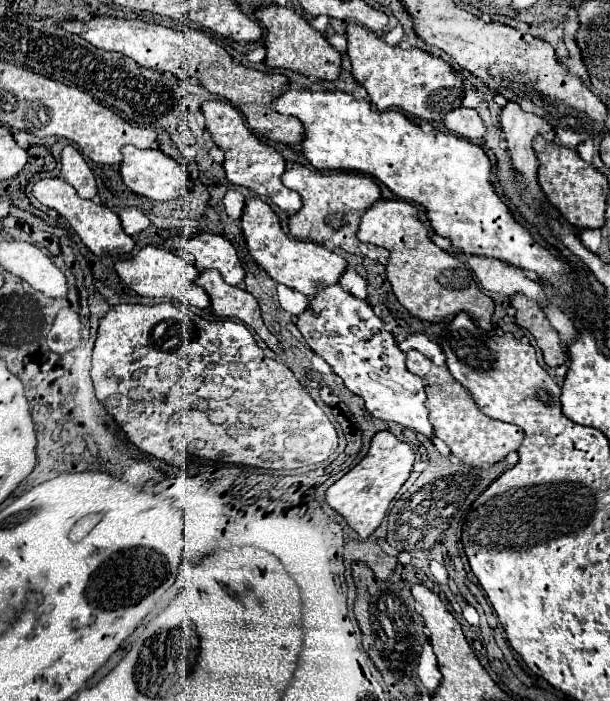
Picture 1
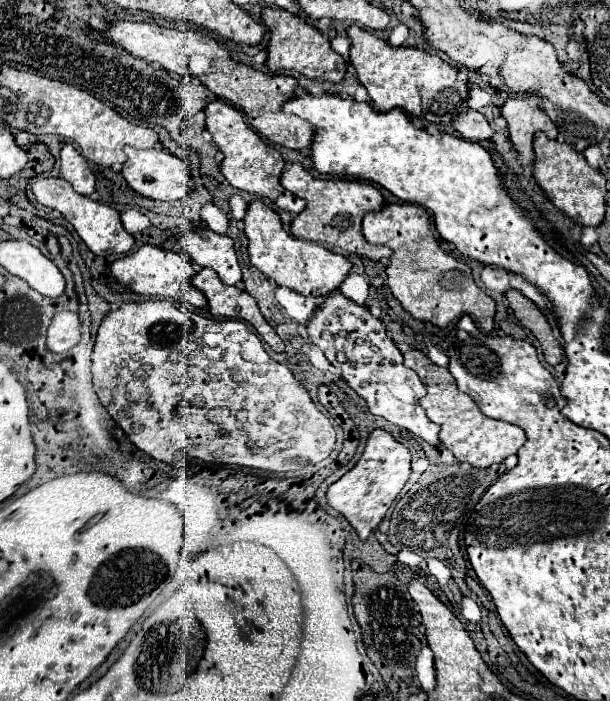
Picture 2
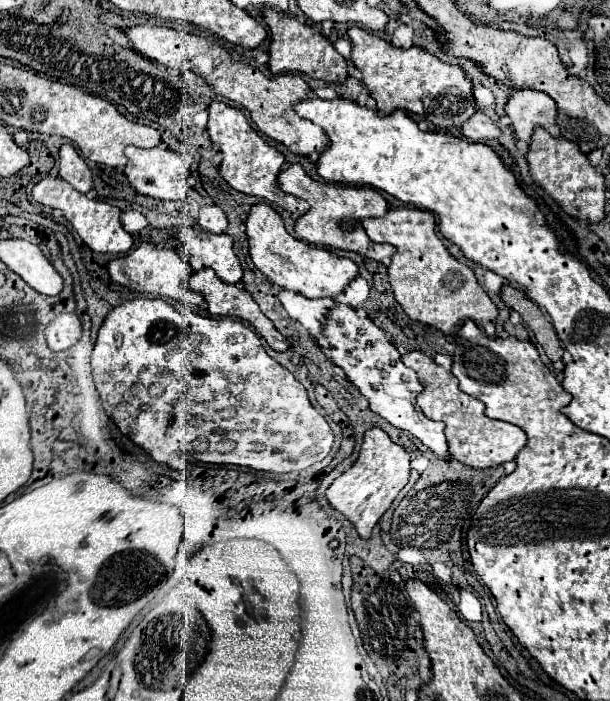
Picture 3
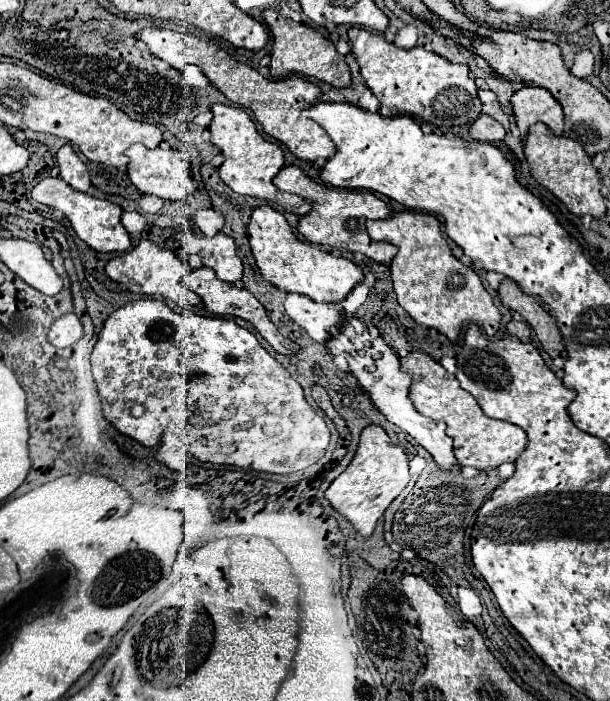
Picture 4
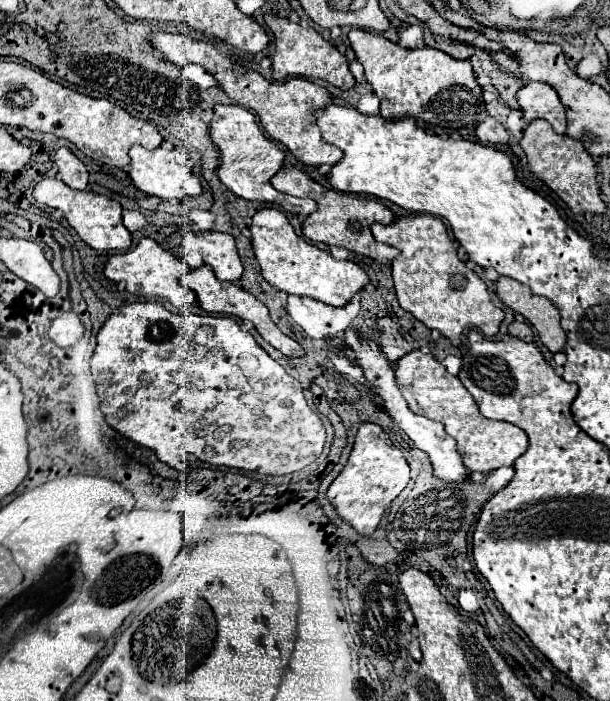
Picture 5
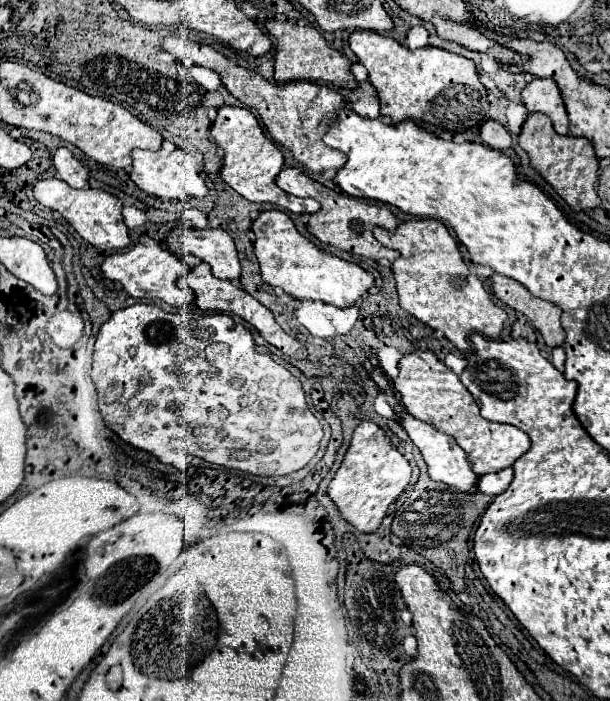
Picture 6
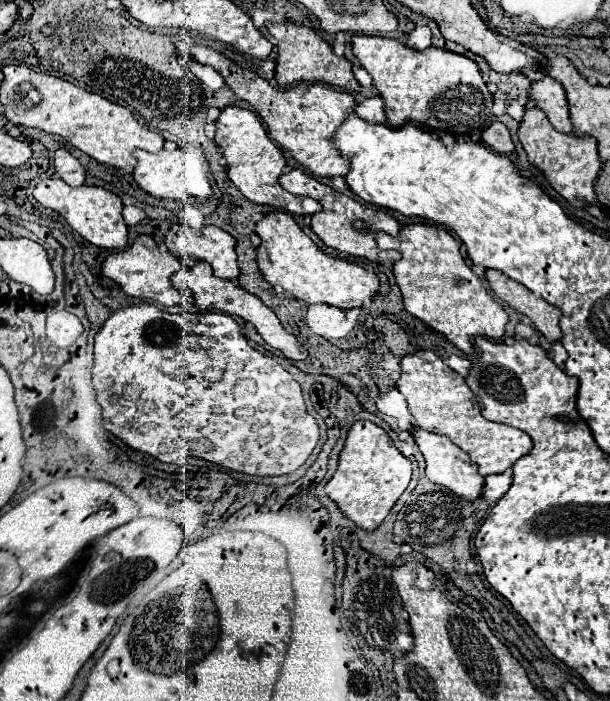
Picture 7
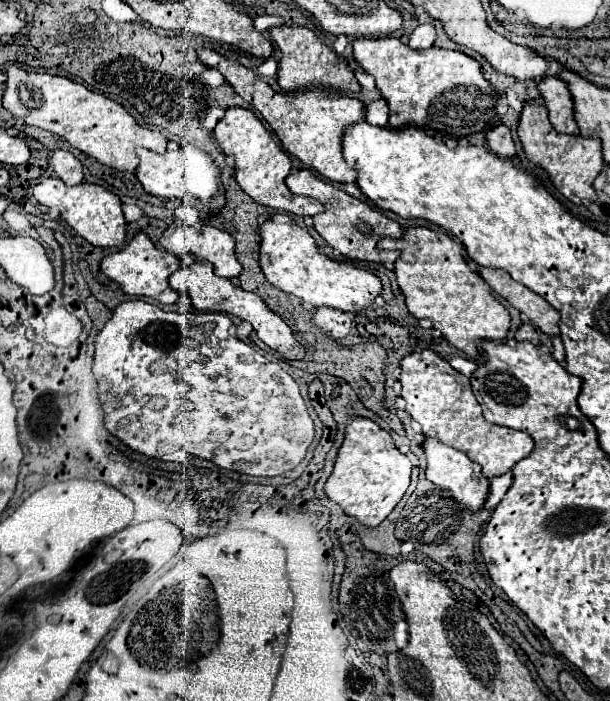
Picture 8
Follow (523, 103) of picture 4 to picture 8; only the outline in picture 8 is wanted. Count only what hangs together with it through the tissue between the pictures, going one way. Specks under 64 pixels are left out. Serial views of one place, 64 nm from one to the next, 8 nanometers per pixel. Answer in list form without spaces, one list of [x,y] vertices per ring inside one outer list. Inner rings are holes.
[[[546,76],[538,84],[540,94],[544,96],[546,108],[550,108],[550,122],[558,132],[576,134],[578,124],[574,120],[574,100],[570,96],[568,84],[560,78]]]

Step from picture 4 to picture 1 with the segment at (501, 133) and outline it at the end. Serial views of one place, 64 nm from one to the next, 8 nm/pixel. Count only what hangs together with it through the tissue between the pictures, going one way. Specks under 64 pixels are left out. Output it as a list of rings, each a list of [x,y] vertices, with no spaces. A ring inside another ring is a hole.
[[[458,108],[458,110],[450,112],[450,116],[446,116],[444,124],[448,130],[452,130],[454,134],[468,138],[468,140],[480,140],[486,134],[486,126],[484,126],[482,118],[472,108]]]

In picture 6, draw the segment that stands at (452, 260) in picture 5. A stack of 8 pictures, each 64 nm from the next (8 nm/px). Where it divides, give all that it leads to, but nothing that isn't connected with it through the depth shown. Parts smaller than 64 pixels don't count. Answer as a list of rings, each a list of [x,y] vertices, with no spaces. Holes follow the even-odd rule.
[[[408,220],[402,222],[396,232],[374,228],[374,238],[382,246],[400,252],[400,258],[392,264],[400,306],[426,326],[444,332],[456,348],[468,350],[472,334],[498,338],[508,316],[492,302],[482,280],[468,270],[456,240],[450,232],[446,238],[446,232],[446,226],[438,220]]]

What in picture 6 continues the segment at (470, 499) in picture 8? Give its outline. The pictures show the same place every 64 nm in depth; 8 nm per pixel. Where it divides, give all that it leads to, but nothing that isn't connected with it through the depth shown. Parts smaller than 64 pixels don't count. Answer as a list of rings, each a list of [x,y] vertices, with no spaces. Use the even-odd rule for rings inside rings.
[[[404,414],[404,418],[400,418],[400,420],[402,420],[402,426],[408,432],[410,440],[420,448],[420,452],[422,452],[426,464],[428,464],[428,476],[432,480],[442,482],[442,484],[446,484],[446,486],[450,486],[458,492],[472,492],[476,488],[478,474],[472,470],[470,460],[466,460],[466,452],[462,452],[462,448],[454,442],[452,436],[438,432],[434,426],[420,422],[410,414]]]

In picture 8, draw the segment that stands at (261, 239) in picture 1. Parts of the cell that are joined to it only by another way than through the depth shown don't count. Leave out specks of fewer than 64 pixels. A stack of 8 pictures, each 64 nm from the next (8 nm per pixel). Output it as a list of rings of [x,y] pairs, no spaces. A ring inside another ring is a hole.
[[[274,214],[272,218],[268,218],[260,226],[260,236],[260,268],[266,280],[282,292],[296,294],[312,308],[328,306],[342,312],[360,312],[382,294],[378,276],[320,254],[314,238],[286,214]]]

